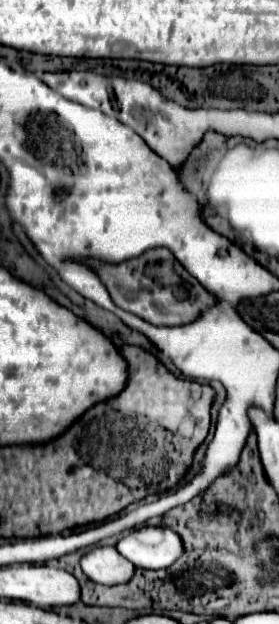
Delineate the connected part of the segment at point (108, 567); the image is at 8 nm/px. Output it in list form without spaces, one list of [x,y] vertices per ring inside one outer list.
[[[94,547],[80,559],[80,567],[88,579],[100,585],[120,585],[134,573],[134,565],[114,547]]]

